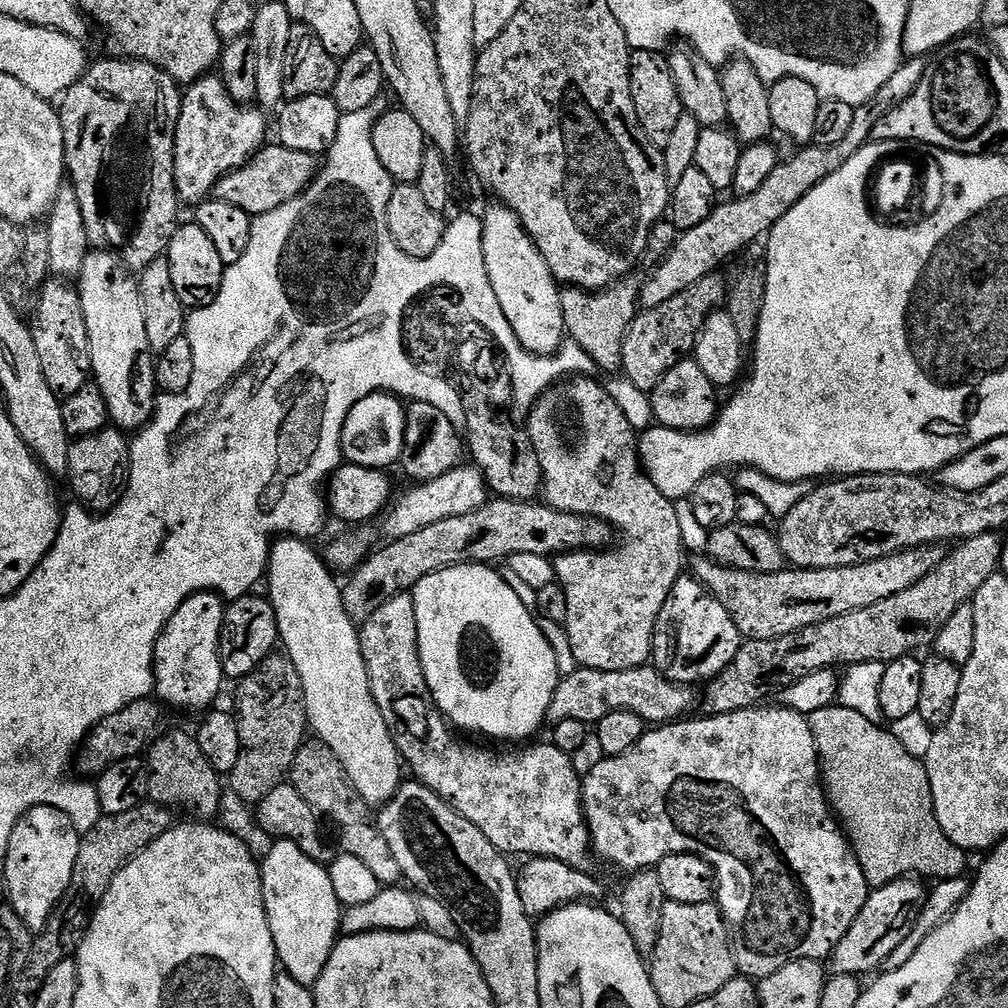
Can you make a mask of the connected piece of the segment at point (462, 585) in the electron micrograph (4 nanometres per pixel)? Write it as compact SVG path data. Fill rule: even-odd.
M459 564L418 581L411 597L418 618L420 661L436 709L453 729L473 737L528 742L546 724L548 707L562 677L554 650L550 650L533 609L510 590L503 575L494 569L486 564Z

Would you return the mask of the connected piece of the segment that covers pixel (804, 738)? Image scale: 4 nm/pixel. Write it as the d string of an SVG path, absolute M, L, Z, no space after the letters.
M757 706L738 710L734 714L704 716L700 720L684 718L679 722L653 727L645 731L644 737L626 754L605 756L604 760L590 770L582 780L582 803L584 819L592 834L592 850L608 864L617 864L631 874L637 870L652 870L662 858L670 854L694 854L701 856L716 872L717 889L715 899L724 915L724 924L732 942L732 956L736 960L736 970L744 978L763 978L782 970L795 960L827 961L833 950L846 938L846 930L854 926L862 906L868 901L870 891L862 866L856 861L852 846L838 823L830 805L820 775L820 755L816 753L814 734L808 725L808 718L783 706L768 708Z

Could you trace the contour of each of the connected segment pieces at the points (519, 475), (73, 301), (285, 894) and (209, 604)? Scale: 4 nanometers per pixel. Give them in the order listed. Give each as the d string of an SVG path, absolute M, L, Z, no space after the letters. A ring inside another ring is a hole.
M488 372L478 378L470 378L463 381L462 406L466 414L466 422L462 429L463 439L466 441L466 452L472 455L471 463L482 466L484 481L489 489L501 500L526 500L535 501L541 495L544 479L542 478L542 466L538 462L538 454L532 445L532 439L528 437L523 427L516 428L512 420L507 420L496 408L504 408L512 400L512 386L509 377L504 372Z
M59 278L45 280L34 300L36 317L31 317L34 346L38 346L38 358L42 358L42 374L50 382L50 390L61 398L78 394L92 376L92 355L86 330L86 318L82 314L79 291L71 283Z
M280 838L262 860L262 886L266 918L274 938L279 967L294 979L309 986L315 985L341 935L342 905L334 894L328 868L321 861L311 860L294 842Z
M205 590L186 598L186 602L174 610L174 618L166 622L163 634L156 640L154 692L165 705L185 708L188 712L196 712L199 708L211 709L220 687L226 684L220 661L220 635L226 604L216 596L219 595L215 591Z

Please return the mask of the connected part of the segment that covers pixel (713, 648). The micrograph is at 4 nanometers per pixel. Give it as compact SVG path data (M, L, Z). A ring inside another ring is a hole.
M682 574L670 590L662 614L658 614L652 635L651 663L670 682L703 685L734 662L734 654L738 654L741 643L738 626L734 626L734 618L726 614L726 606L711 596L695 576Z

